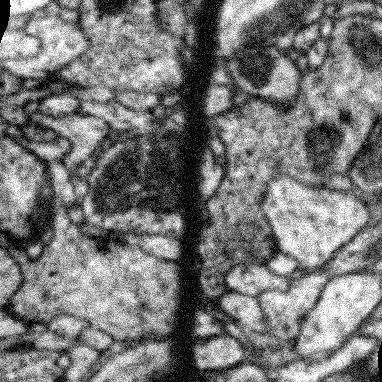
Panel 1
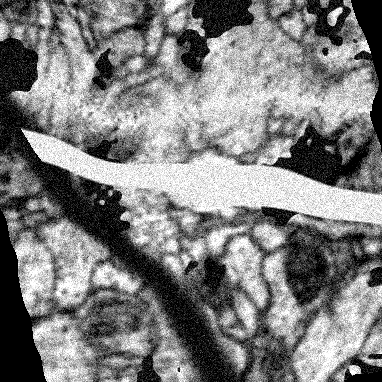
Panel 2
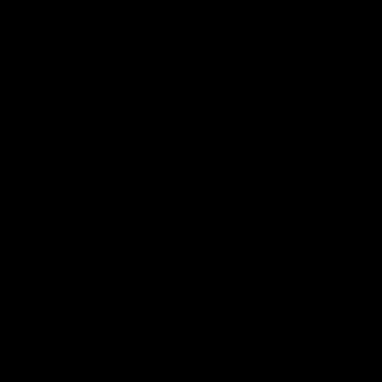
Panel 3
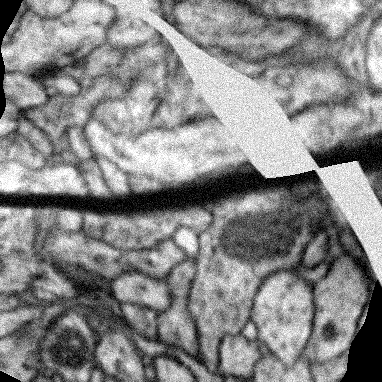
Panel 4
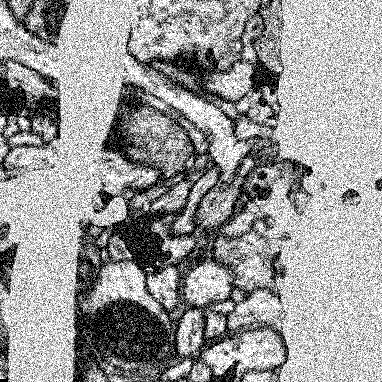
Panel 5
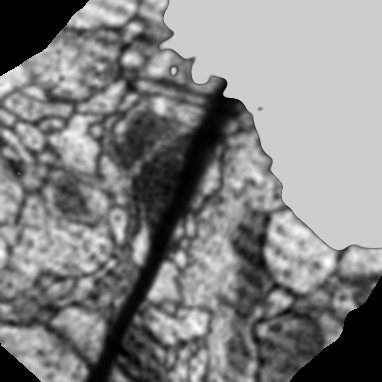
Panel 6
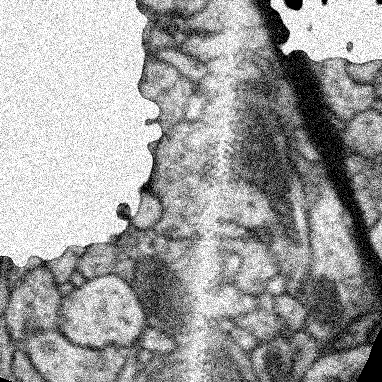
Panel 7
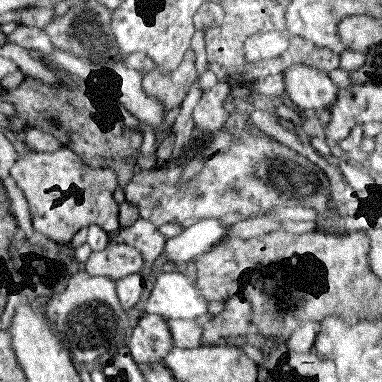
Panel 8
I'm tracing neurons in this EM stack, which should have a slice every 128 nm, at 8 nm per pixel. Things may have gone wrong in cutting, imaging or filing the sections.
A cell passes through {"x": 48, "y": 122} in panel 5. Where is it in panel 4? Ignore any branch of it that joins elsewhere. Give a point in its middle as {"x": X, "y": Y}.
{"x": 316, "y": 251}

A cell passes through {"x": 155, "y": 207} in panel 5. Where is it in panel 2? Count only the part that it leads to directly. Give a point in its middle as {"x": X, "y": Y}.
{"x": 120, "y": 155}

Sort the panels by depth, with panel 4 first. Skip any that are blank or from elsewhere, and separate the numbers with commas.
4, 7, 6, 1, 2, 8, 5

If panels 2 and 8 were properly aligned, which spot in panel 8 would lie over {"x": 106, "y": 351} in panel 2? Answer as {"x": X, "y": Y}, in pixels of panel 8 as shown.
{"x": 65, "y": 37}

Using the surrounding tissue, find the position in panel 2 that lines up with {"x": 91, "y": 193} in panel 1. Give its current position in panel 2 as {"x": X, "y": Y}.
{"x": 143, "y": 94}

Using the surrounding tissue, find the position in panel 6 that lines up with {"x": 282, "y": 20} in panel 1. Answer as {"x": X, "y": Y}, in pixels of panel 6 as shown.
{"x": 148, "y": 380}

